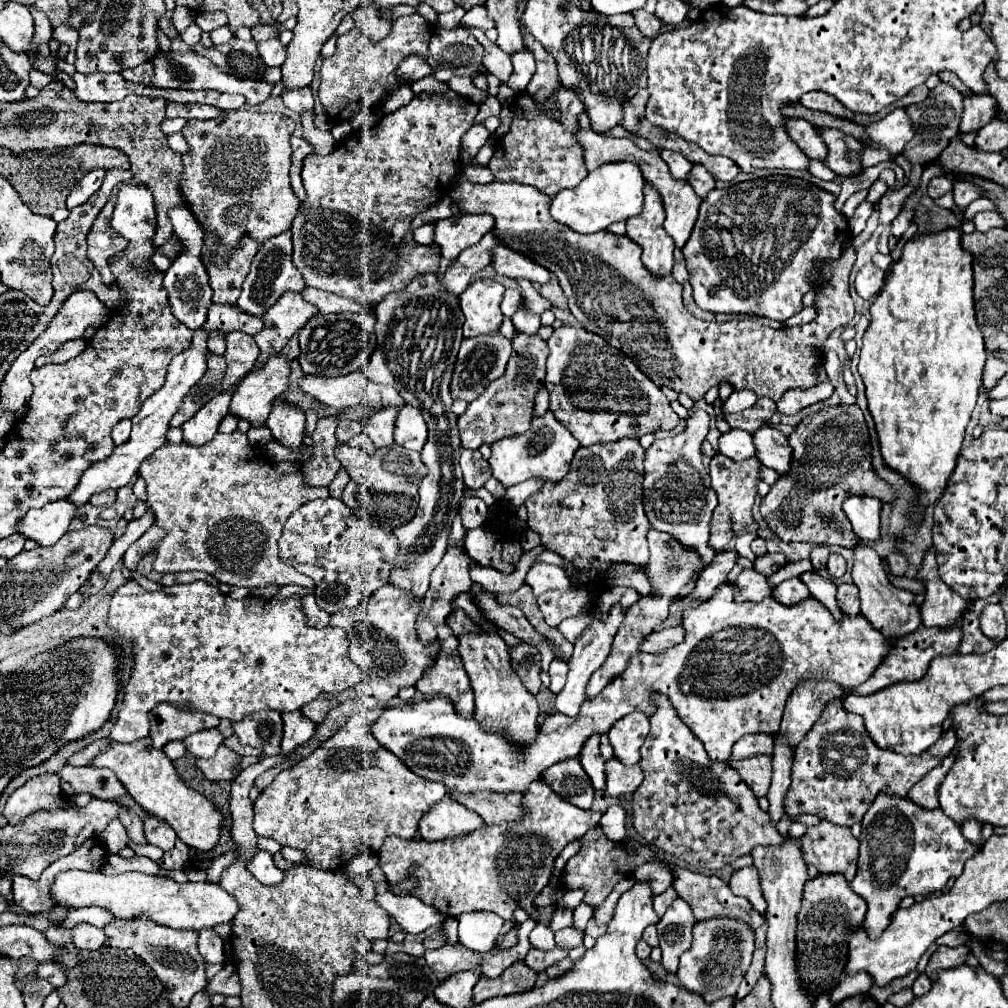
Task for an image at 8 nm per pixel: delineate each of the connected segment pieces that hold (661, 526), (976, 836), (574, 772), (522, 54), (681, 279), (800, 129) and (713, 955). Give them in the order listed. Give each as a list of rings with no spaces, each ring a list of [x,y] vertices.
[[[702,409],[686,419],[684,431],[654,441],[646,449],[646,475],[644,475],[644,511],[654,529],[666,531],[686,545],[694,545],[706,563],[712,563],[708,543],[708,523],[716,507],[716,495],[710,487],[708,471],[702,465],[702,441],[708,435],[710,415]]]
[[[966,819],[966,823],[962,823],[962,831],[964,831],[966,839],[974,839],[976,843],[982,843],[980,829],[982,829],[982,823],[976,819]]]
[[[576,757],[548,767],[542,773],[542,781],[548,783],[564,801],[580,809],[590,809],[594,799],[594,787]]]
[[[522,49],[522,51],[512,53],[510,61],[514,65],[514,71],[510,75],[510,89],[514,93],[524,91],[526,85],[528,85],[528,81],[534,75],[534,55],[532,55],[530,49]]]
[[[680,249],[674,251],[674,261],[676,261],[676,265],[674,265],[674,279],[678,283],[686,283],[688,281],[688,269],[686,269],[686,263],[684,263],[684,257],[682,257]]]
[[[784,117],[786,121],[786,133],[788,137],[812,159],[822,159],[822,155],[826,155],[826,145],[822,143],[822,139],[818,139],[818,131],[802,121],[802,119],[794,119],[794,117]]]
[[[718,917],[696,921],[692,947],[680,957],[678,979],[688,991],[702,995],[706,1001],[718,1001],[728,995],[736,995],[742,977],[746,975],[754,953],[754,929],[734,917]]]

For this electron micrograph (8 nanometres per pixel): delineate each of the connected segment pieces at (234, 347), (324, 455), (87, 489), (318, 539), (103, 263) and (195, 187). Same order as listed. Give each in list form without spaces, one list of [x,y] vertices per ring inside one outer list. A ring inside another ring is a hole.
[[[234,331],[226,335],[226,375],[222,379],[222,391],[230,391],[230,387],[234,387],[234,383],[238,383],[256,363],[260,355],[260,349],[256,347],[254,339],[246,333]]]
[[[322,417],[316,425],[316,431],[310,435],[314,441],[314,455],[302,465],[302,473],[306,475],[306,481],[316,487],[316,485],[330,485],[336,471],[341,468],[341,464],[336,459],[334,448],[336,447],[336,419],[334,417]]]
[[[196,329],[192,331],[192,341],[190,347],[186,351],[180,351],[168,365],[168,375],[166,375],[166,383],[154,391],[140,407],[140,411],[132,417],[132,435],[126,443],[114,447],[112,455],[108,459],[104,459],[102,463],[96,463],[94,467],[90,467],[90,471],[86,471],[86,475],[82,475],[78,487],[74,489],[74,493],[70,493],[70,501],[74,501],[76,505],[84,505],[90,495],[106,491],[106,489],[118,489],[130,483],[130,479],[138,473],[142,461],[154,453],[158,447],[162,447],[166,443],[166,433],[170,429],[170,419],[172,415],[178,411],[178,407],[182,405],[186,393],[192,389],[192,385],[196,385],[202,375],[206,373],[206,361],[208,361],[208,339],[220,335],[220,331],[206,331],[206,329]]]
[[[316,499],[298,507],[286,521],[278,541],[282,559],[300,573],[314,579],[314,595],[318,605],[328,613],[338,613],[346,607],[356,607],[360,599],[370,597],[378,587],[386,585],[398,541],[382,529],[358,519],[342,499]]]
[[[108,201],[104,205],[104,209],[96,217],[96,221],[88,233],[88,259],[100,271],[102,283],[106,287],[114,285],[114,281],[116,281],[110,267],[108,267],[108,257],[114,253],[120,253],[128,247],[126,239],[122,235],[118,235],[116,231],[112,231],[110,215],[112,215],[112,201]]]
[[[248,109],[228,111],[216,119],[190,119],[182,133],[188,143],[188,151],[182,153],[182,173],[180,189],[186,207],[198,219],[204,229],[204,239],[208,235],[216,237],[218,249],[208,253],[208,259],[222,267],[234,249],[242,247],[244,237],[252,237],[258,247],[262,247],[270,237],[282,235],[292,227],[292,219],[298,213],[298,201],[290,189],[290,137],[296,129],[296,123],[280,113],[254,113]]]

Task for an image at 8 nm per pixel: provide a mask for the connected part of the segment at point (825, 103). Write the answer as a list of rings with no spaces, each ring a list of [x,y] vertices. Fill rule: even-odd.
[[[806,93],[806,95],[802,95],[800,103],[806,105],[806,107],[812,107],[812,109],[816,109],[816,111],[822,109],[822,111],[826,111],[826,113],[832,113],[832,115],[838,115],[838,117],[846,117],[846,119],[856,121],[856,123],[862,121],[862,115],[852,113],[850,109],[846,109],[842,103],[838,103],[838,99],[834,99],[834,97],[828,95],[828,93]]]

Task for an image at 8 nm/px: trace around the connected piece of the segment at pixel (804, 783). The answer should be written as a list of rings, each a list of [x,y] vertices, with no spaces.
[[[834,699],[826,705],[826,711],[822,711],[822,719],[814,723],[810,735],[806,735],[806,743],[800,743],[798,751],[794,751],[792,785],[784,799],[786,813],[790,817],[812,813],[836,825],[852,827],[854,823],[862,821],[862,815],[868,811],[878,791],[890,789],[890,793],[906,795],[910,787],[918,783],[932,767],[936,767],[956,743],[956,731],[950,727],[932,747],[920,755],[884,751],[874,745],[864,727],[864,719],[856,713],[848,713],[842,707],[842,699]]]

